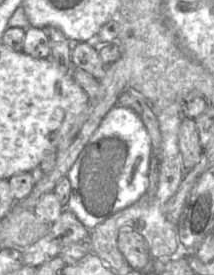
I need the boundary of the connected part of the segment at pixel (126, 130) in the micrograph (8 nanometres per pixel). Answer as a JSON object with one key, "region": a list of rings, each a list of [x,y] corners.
{"region":[[[115,105],[66,175],[71,184],[71,194],[65,209],[92,231],[118,211],[133,205],[147,191],[151,154],[151,139],[139,115],[130,108]]]}

